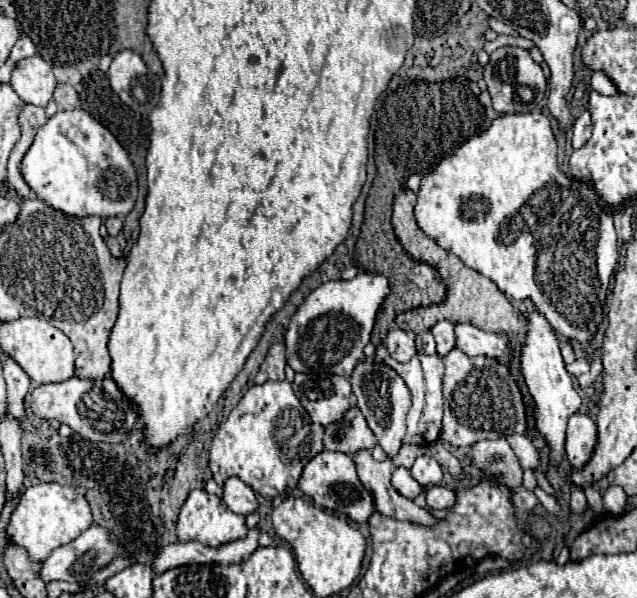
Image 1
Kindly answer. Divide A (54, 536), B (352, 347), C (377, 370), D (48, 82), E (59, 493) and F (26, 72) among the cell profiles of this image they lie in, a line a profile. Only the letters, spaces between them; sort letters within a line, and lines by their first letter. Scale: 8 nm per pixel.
A E
B
C
D F

